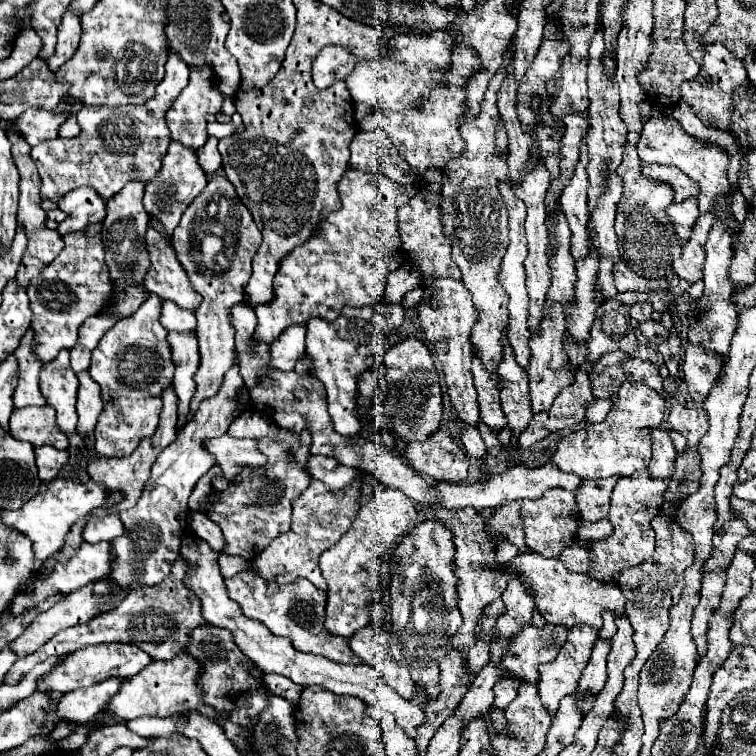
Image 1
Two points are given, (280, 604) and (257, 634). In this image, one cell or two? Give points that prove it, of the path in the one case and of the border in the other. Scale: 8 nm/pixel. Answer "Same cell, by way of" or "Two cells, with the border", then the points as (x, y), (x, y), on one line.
Two cells, with the border (226, 586), (228, 596), (235, 603), (239, 604), (244, 616), (252, 620), (259, 620), (274, 636), (290, 639), (296, 650), (311, 654)

